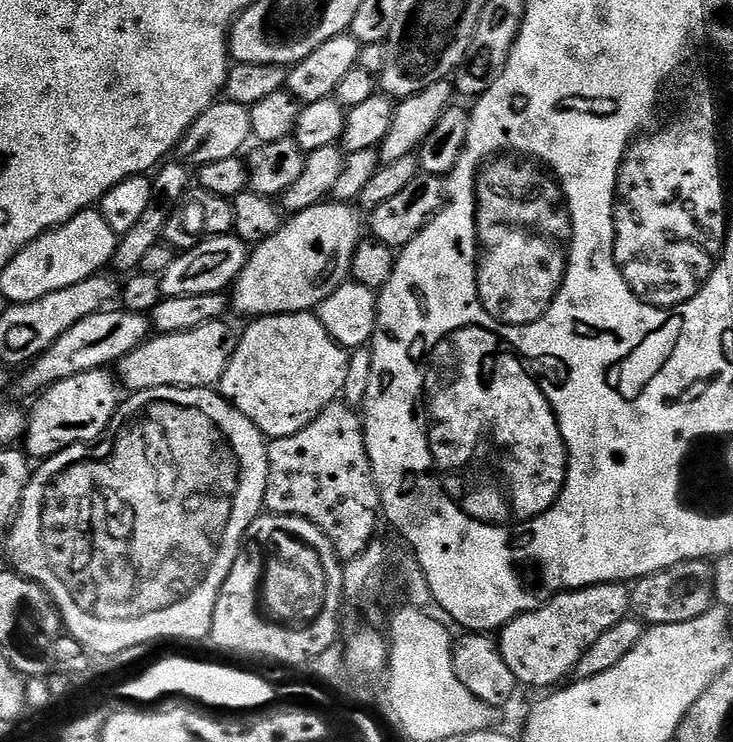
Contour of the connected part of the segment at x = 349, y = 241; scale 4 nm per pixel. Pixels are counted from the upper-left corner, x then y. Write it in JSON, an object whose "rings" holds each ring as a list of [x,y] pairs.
{"rings":[[[325,202],[289,215],[274,235],[251,249],[246,266],[230,289],[231,311],[241,312],[247,318],[255,318],[319,309],[322,301],[330,298],[330,294],[334,294],[334,290],[338,290],[338,286],[349,279],[352,258],[362,239],[362,216],[360,220],[359,214],[361,215],[351,203]]]}

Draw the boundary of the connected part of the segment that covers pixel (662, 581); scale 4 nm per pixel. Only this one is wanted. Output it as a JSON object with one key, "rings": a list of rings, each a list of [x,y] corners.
{"rings":[[[707,559],[687,560],[661,572],[643,576],[631,585],[631,611],[645,625],[677,624],[705,616],[714,604],[714,568]]]}

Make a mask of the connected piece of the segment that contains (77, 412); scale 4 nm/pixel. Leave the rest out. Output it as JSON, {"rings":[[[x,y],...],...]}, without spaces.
{"rings":[[[95,368],[89,372],[74,374],[74,378],[49,384],[35,397],[36,405],[32,412],[30,408],[27,413],[28,431],[22,437],[22,444],[25,444],[23,447],[33,461],[43,462],[70,446],[90,444],[103,436],[116,409],[122,403],[117,377],[110,373],[111,371],[103,368]]]}

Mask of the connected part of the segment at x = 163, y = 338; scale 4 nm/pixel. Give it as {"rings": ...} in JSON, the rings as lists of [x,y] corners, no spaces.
{"rings":[[[219,319],[178,334],[153,335],[120,359],[119,383],[125,389],[128,387],[129,393],[155,388],[212,388],[219,385],[237,342],[231,326],[224,323]]]}

